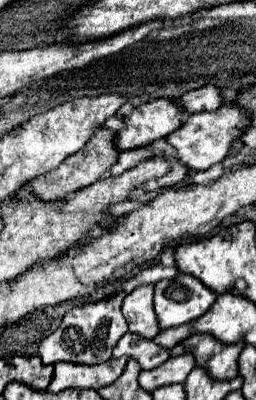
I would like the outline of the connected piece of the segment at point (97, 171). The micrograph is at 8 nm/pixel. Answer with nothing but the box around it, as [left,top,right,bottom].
[31,128,117,200]

